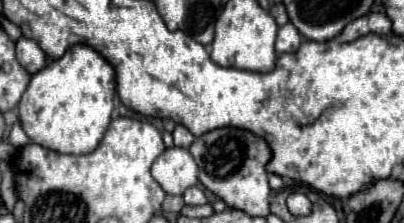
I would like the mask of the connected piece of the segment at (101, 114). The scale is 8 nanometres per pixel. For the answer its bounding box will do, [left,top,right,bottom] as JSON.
[18,44,114,154]

